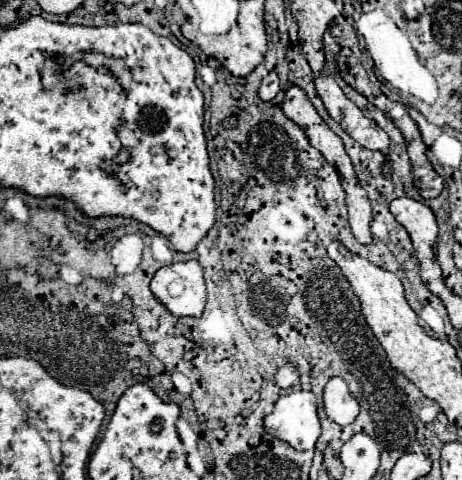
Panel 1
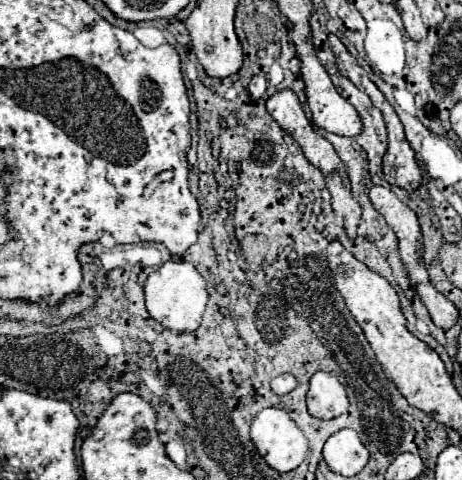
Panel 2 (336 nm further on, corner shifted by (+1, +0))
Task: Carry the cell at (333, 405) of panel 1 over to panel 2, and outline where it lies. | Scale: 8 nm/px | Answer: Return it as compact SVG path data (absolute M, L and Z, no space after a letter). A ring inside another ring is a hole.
M317 372L309 382L307 392L309 414L321 420L331 420L347 412L349 400L345 386L327 372Z

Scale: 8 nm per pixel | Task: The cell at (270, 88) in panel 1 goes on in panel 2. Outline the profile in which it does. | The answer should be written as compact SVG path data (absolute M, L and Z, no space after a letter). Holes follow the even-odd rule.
M263 74L253 76L251 82L249 82L249 96L251 96L251 100L259 100L259 98L265 94L265 90L267 90L267 80L265 80L265 76L263 76Z

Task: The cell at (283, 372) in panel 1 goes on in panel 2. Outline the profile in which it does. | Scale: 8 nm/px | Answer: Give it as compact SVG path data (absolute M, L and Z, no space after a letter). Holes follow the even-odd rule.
M281 374L281 376L277 376L277 378L271 382L271 390L273 390L275 394L279 394L279 396L289 394L295 386L297 386L297 380L295 380L293 374Z

